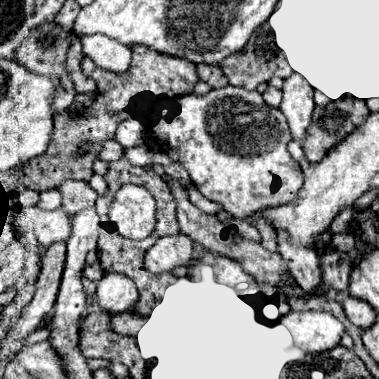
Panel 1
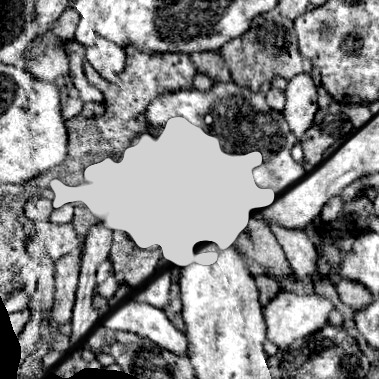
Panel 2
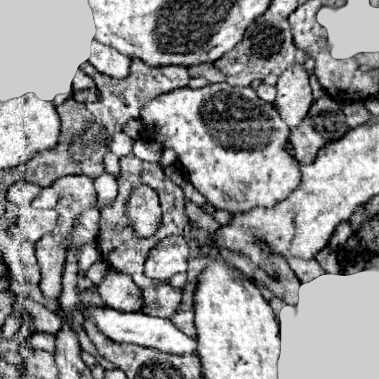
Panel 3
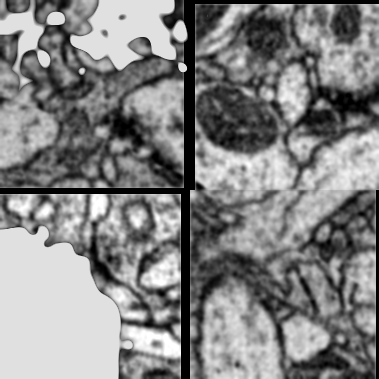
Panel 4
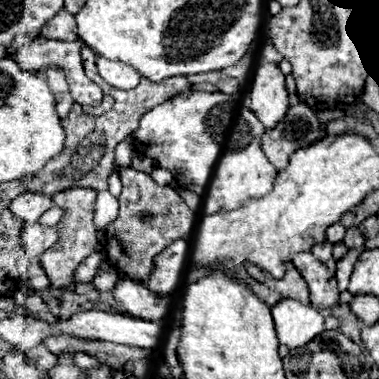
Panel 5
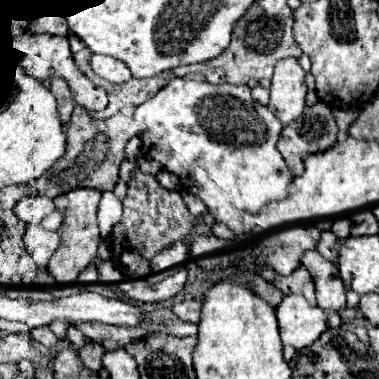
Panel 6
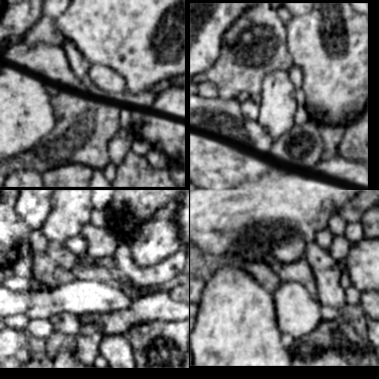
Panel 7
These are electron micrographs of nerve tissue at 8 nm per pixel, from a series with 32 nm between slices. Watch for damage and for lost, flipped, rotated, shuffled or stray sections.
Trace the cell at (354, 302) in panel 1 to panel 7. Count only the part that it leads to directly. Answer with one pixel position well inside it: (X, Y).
(375, 306)

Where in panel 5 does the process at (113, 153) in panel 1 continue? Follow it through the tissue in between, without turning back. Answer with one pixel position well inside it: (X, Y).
(125, 152)

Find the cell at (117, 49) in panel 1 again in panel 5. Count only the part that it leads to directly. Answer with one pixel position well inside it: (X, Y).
(121, 77)

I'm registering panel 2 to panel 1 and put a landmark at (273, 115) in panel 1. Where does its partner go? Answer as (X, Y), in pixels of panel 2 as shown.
(277, 122)

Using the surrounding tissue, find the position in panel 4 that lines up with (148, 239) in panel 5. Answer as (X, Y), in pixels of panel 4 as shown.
(137, 240)

